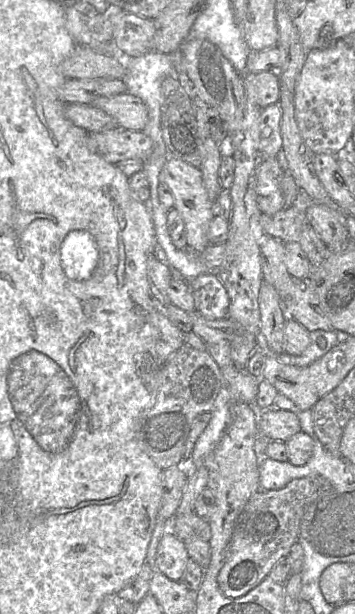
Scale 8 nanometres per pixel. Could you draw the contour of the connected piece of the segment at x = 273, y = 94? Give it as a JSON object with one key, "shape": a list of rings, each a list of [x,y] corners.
{"shape":[[[277,73],[247,74],[243,84],[247,96],[261,109],[272,104],[279,104],[281,88]]]}

